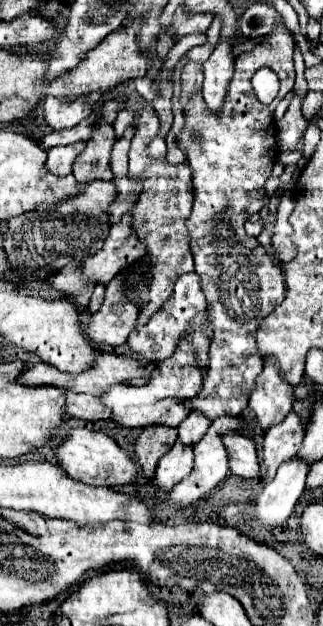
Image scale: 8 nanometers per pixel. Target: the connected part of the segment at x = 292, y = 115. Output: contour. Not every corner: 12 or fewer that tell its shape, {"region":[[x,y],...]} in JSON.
{"region":[[295,94],[285,116],[277,122],[283,150],[295,148],[305,134],[301,98]]}

